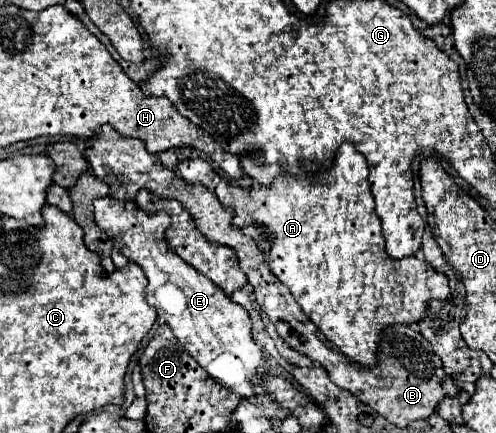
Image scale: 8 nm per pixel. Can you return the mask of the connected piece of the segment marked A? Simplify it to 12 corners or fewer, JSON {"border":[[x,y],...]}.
{"border":[[352,141],[310,177],[184,181],[236,209],[326,339],[376,363],[448,277],[388,257]]}

